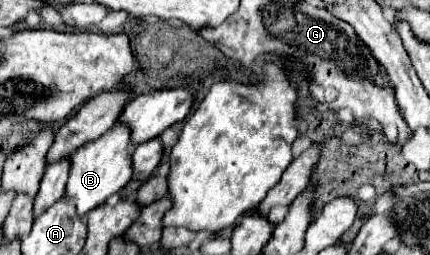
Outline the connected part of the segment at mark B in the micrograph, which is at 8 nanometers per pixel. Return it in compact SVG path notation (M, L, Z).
M113 125L105 135L95 141L85 143L71 155L71 169L65 187L65 197L75 203L77 213L83 217L95 207L103 205L111 195L119 193L131 179L131 149L129 149L129 129L123 125Z

